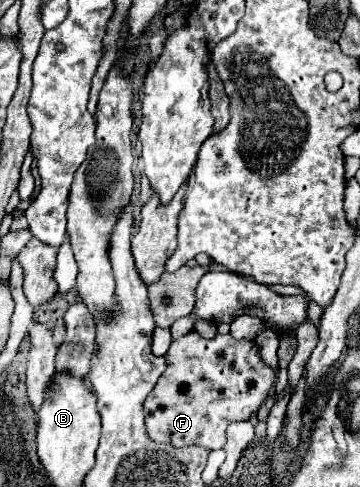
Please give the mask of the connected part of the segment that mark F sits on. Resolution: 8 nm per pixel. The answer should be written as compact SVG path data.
M190 332L172 342L166 352L168 368L160 376L154 390L144 402L146 430L154 442L164 442L172 446L198 444L208 450L218 450L226 444L226 428L232 420L248 420L256 412L262 400L268 396L270 386L276 382L276 372L266 366L258 354L258 346L248 340L234 340L230 334L218 334L214 340L202 338L198 332Z

